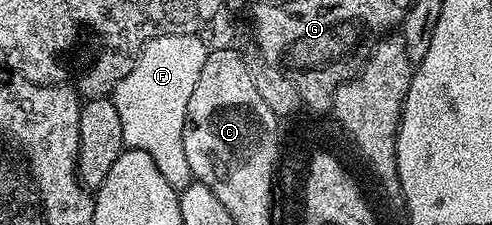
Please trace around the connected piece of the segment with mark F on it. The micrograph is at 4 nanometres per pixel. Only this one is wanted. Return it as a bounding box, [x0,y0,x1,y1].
[110,33,210,191]

